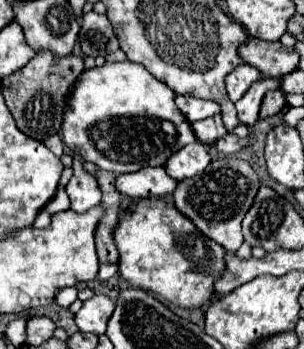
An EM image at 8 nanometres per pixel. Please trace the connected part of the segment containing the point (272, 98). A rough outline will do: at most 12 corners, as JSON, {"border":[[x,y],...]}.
{"border":[[281,89],[267,91],[259,117],[277,115],[285,105]]}

